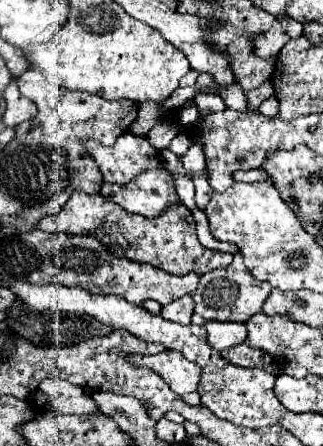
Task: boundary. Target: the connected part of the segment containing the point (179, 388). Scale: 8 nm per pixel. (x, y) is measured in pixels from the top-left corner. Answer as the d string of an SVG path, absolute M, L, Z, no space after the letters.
M161 351L157 355L147 355L147 367L155 371L177 395L185 395L189 391L197 391L201 381L199 365L187 361L179 351Z

